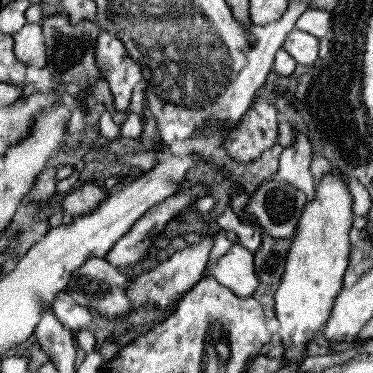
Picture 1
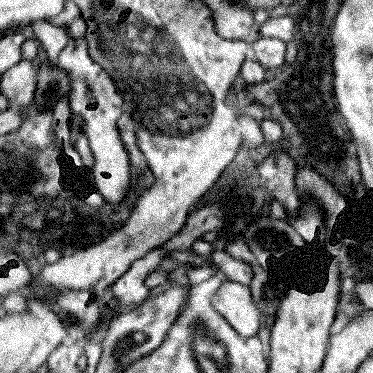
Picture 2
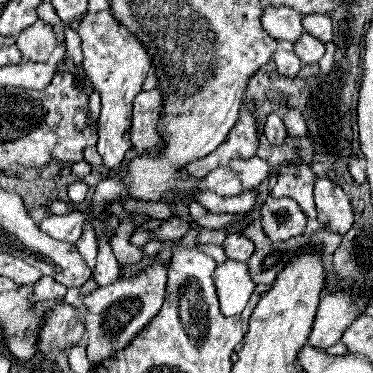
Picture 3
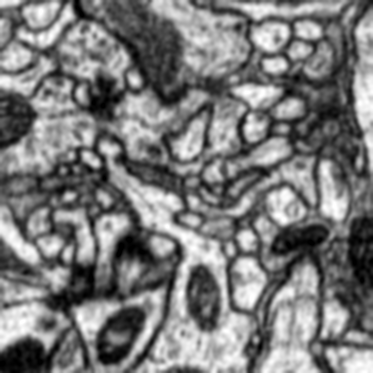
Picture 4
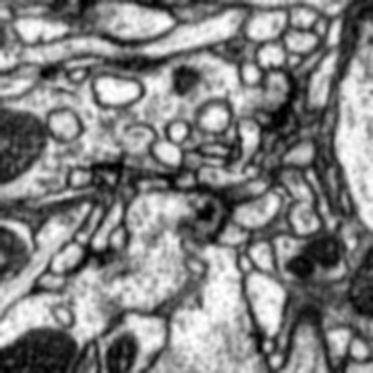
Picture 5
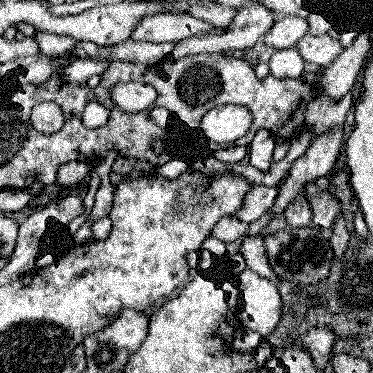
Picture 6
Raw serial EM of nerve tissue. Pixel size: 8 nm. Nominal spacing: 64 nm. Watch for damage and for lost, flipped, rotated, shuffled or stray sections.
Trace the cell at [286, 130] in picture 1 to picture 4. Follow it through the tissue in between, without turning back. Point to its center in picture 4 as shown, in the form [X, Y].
[290, 109]

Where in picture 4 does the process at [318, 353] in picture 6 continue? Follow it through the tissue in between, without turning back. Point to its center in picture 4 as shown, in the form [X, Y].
[336, 315]

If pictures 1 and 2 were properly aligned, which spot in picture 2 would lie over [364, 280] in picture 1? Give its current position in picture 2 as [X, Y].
[358, 317]

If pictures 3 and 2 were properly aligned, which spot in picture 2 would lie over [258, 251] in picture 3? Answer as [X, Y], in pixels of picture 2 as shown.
[258, 276]

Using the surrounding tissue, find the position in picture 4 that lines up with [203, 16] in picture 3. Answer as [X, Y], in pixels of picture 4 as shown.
[174, 17]

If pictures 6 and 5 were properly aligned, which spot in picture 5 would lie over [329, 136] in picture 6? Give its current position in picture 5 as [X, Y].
[316, 129]

